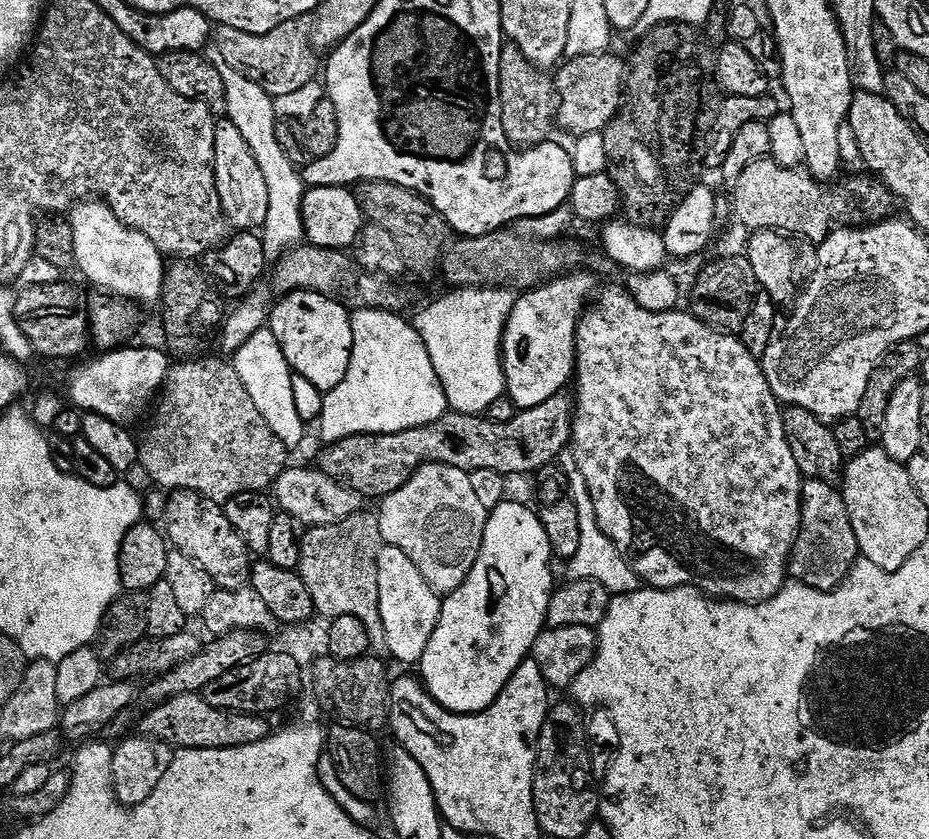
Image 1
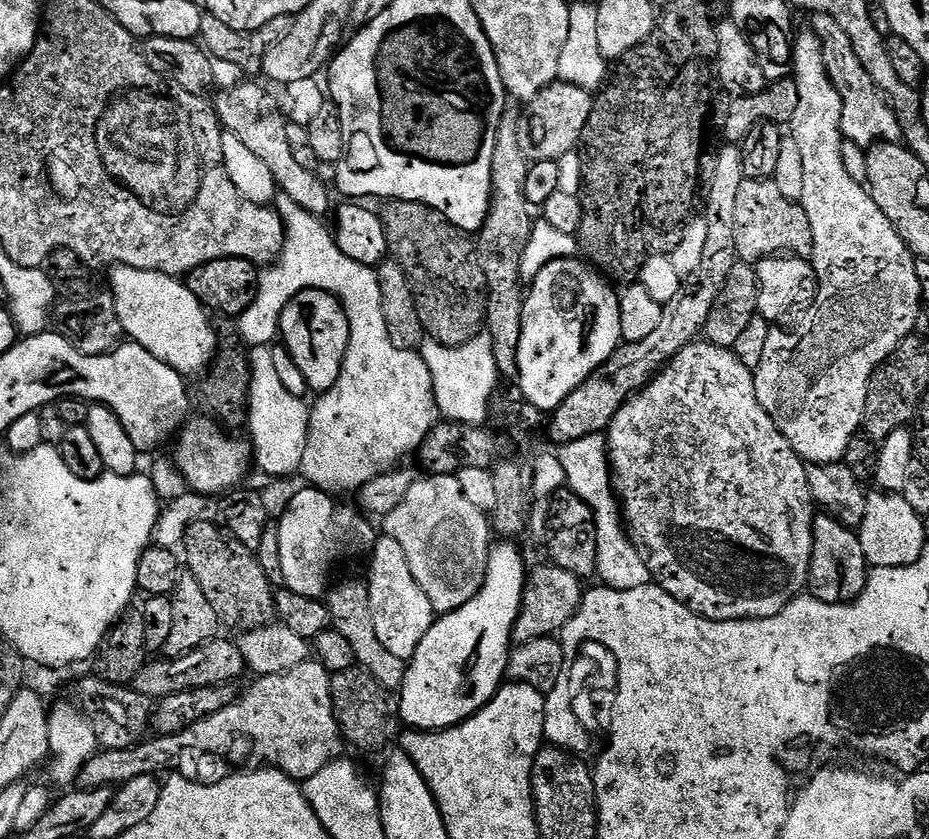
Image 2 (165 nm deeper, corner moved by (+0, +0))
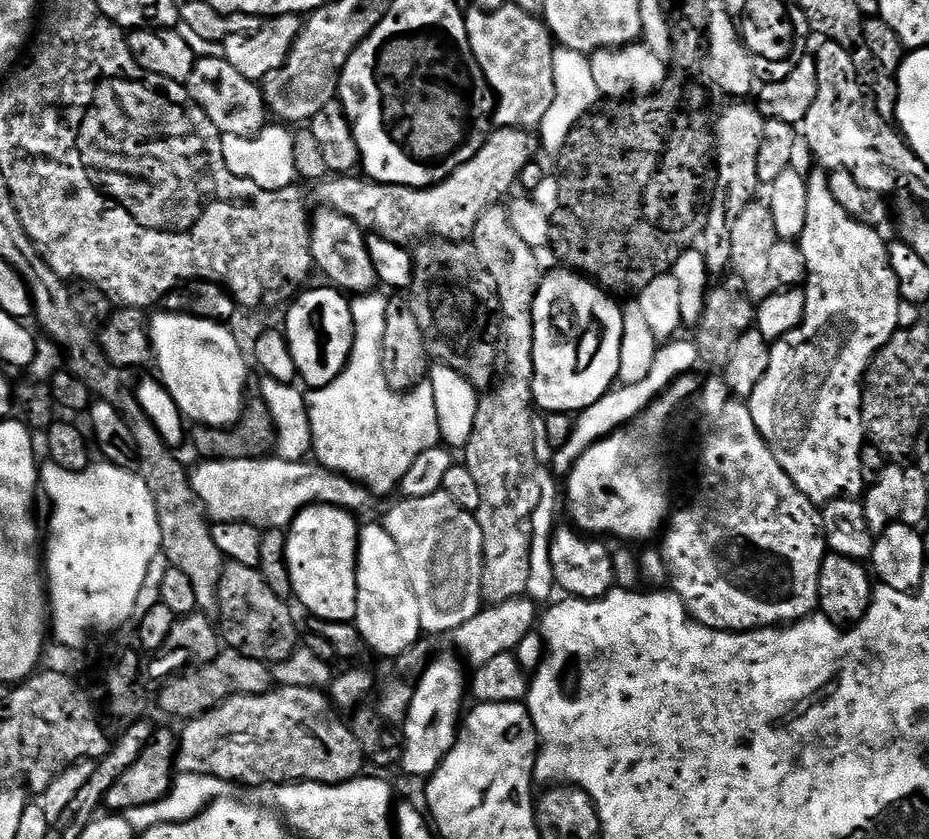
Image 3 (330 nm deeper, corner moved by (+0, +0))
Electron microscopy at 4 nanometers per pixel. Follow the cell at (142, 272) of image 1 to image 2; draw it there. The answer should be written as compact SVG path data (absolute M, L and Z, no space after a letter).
M115 265L111 269L112 285L110 291L114 298L114 306L118 310L118 318L124 327L125 337L131 343L141 344L154 358L166 362L181 376L191 378L195 372L203 373L211 365L218 347L213 321L208 321L209 313L200 302L200 297L194 295L183 279L167 276L161 272L138 270L130 266Z

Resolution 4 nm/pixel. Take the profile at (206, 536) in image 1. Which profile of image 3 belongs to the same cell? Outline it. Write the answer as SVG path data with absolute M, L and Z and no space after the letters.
M225 563L217 602L220 604L218 628L223 643L231 651L241 652L246 658L260 660L269 666L282 663L295 654L301 640L296 620L288 609L289 601L278 598L278 594L266 586L266 578L262 578L259 568Z

